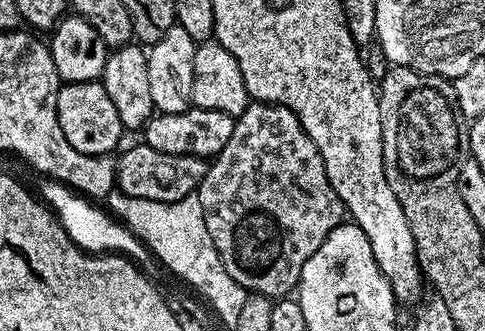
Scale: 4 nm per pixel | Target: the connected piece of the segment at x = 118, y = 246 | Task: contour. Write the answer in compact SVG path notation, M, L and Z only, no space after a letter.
M40 177L37 188L38 197L56 214L61 217L62 223L69 227L69 233L72 240L78 248L93 254L102 252L120 252L128 259L140 267L147 268L150 262L153 262L153 256L147 246L112 215L109 215L104 209L99 210L86 197L73 192L57 180L49 177Z

